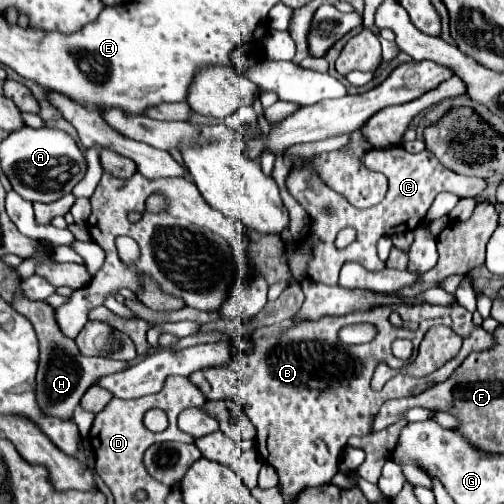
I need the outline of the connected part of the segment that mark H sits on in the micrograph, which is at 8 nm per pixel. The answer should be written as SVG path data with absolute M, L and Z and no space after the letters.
M20 290L12 300L12 308L18 310L20 314L24 314L32 322L32 326L36 330L36 336L38 336L38 342L40 342L36 400L40 402L40 408L44 408L46 414L60 416L60 418L70 418L74 408L78 406L82 394L88 390L88 386L92 386L102 376L122 372L130 366L130 362L80 354L76 342L72 338L64 336L64 332L60 330L60 326L56 322L56 312L46 300L30 300Z

